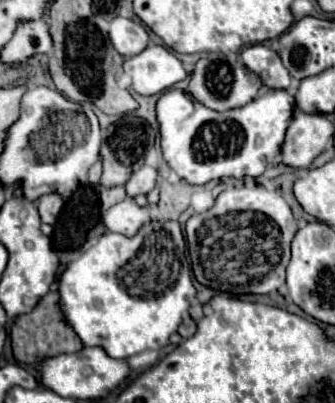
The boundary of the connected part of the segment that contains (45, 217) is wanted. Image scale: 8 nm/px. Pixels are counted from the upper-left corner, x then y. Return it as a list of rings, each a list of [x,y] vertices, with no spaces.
[[[46,194],[36,202],[38,214],[42,224],[54,224],[58,218],[58,212],[62,208],[62,196],[60,194]]]

